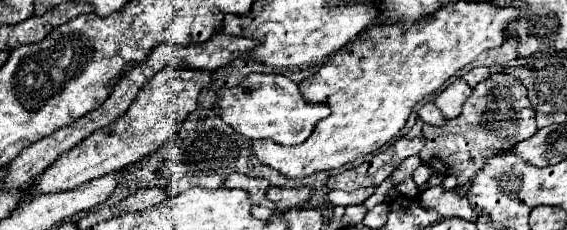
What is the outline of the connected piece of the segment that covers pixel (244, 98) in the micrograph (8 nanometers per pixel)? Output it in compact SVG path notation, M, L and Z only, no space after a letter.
M249 74L239 86L219 90L215 112L233 126L239 134L247 136L249 140L263 140L269 138L281 146L297 146L303 144L315 124L331 114L327 104L311 104L307 102L299 86L281 74Z

